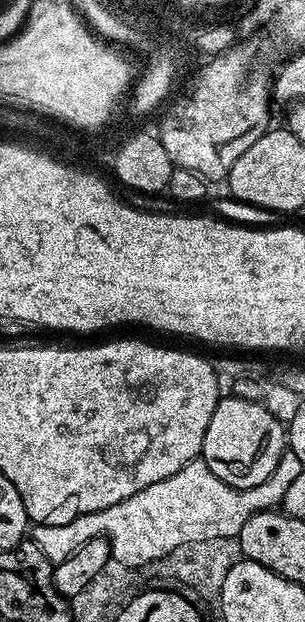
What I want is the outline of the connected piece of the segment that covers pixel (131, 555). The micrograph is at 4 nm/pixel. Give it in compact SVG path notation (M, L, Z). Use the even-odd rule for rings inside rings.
M197 458L186 462L186 466L178 470L178 474L170 474L170 478L162 478L162 482L154 482L154 486L146 486L146 490L138 490L138 494L130 494L130 498L114 506L106 506L106 510L82 514L74 518L74 522L66 522L62 526L35 525L31 529L30 540L38 546L38 550L42 550L42 554L46 554L48 561L55 566L66 558L70 558L70 554L74 554L78 546L90 542L95 536L104 536L110 542L112 559L115 563L127 568L143 570L147 564L155 566L165 560L171 552L178 550L178 546L190 546L190 542L206 542L210 538L239 537L242 526L246 526L246 522L250 522L250 518L254 518L254 514L262 510L261 505L250 505L245 512L237 514L236 521L232 521L231 514L224 512L224 508L230 507L235 500L246 499L247 496L250 496L249 489L235 488L222 482L222 478L218 478L218 474L214 474L202 458ZM203 499L208 500L209 508L203 508Z

